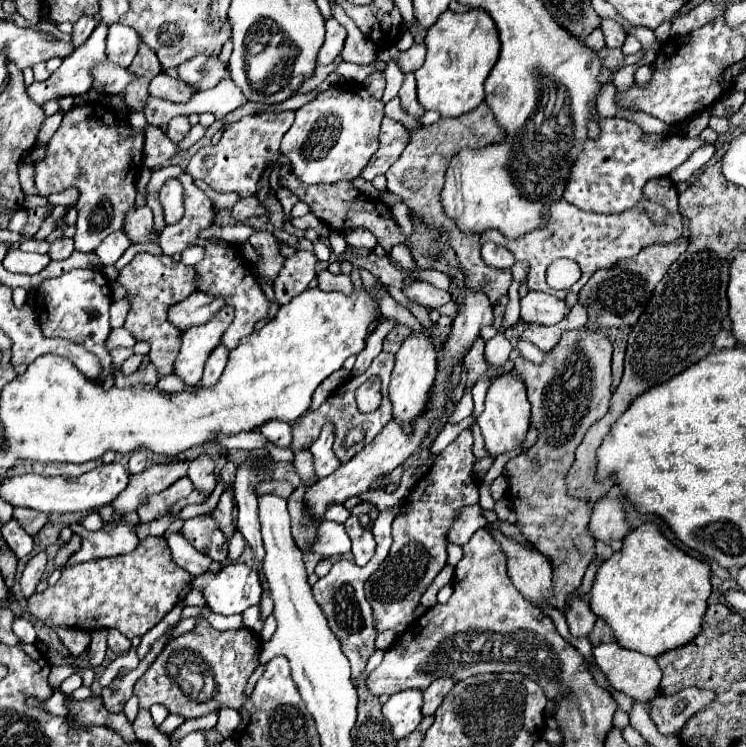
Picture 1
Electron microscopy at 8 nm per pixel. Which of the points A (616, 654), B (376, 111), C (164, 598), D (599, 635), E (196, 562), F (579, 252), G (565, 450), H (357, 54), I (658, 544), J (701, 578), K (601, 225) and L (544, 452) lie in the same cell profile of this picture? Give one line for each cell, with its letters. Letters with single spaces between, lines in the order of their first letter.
A
B
C
D
E
F K
G L
H
I J

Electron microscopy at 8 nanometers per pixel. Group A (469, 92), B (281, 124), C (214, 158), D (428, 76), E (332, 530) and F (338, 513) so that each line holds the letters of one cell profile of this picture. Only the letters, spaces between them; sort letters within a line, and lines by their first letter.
A D
B C
E
F

